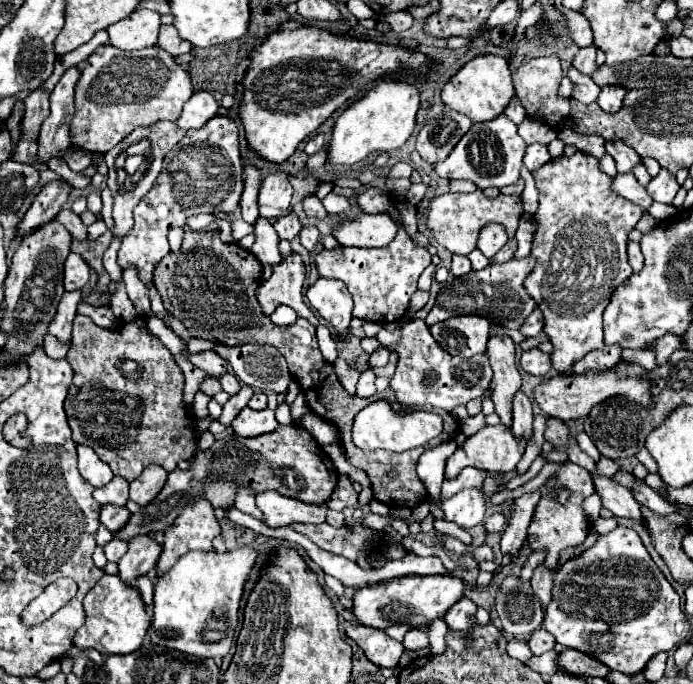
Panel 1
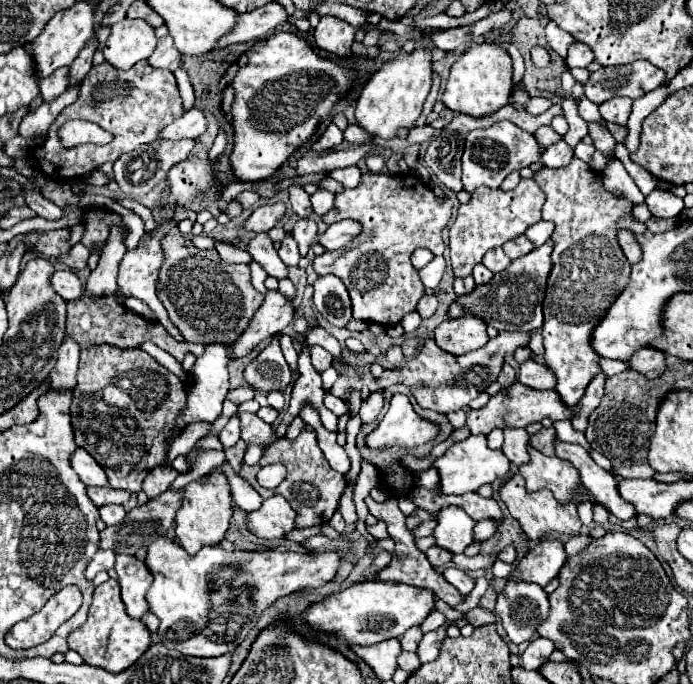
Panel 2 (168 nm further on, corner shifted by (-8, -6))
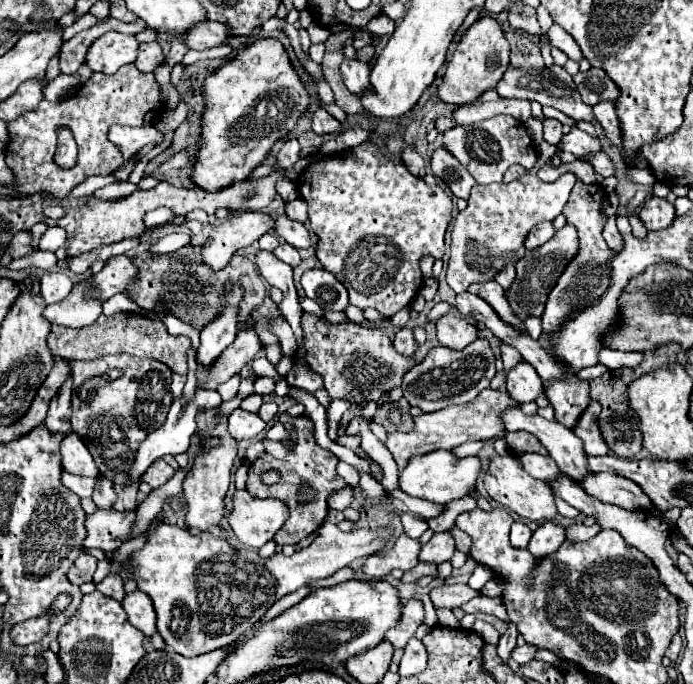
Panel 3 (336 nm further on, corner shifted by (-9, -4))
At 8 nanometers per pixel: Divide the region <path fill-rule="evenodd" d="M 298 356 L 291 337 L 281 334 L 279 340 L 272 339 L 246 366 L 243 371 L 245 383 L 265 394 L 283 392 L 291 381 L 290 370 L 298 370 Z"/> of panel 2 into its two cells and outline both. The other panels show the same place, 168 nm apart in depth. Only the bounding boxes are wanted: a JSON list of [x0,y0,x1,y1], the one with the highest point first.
[[279,334,299,370],[243,339,291,394]]

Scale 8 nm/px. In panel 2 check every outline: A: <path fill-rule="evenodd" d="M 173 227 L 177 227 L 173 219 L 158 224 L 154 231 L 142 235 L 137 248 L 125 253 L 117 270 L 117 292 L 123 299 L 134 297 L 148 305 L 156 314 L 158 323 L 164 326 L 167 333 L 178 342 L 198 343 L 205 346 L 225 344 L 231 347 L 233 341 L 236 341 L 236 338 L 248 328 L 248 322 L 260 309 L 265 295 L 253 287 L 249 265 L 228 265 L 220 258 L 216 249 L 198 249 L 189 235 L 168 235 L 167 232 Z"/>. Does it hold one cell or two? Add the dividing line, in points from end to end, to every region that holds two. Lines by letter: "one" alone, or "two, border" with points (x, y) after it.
A: two, border (166, 233), (160, 241), (162, 263), (155, 282), (155, 293), (169, 320), (185, 341)

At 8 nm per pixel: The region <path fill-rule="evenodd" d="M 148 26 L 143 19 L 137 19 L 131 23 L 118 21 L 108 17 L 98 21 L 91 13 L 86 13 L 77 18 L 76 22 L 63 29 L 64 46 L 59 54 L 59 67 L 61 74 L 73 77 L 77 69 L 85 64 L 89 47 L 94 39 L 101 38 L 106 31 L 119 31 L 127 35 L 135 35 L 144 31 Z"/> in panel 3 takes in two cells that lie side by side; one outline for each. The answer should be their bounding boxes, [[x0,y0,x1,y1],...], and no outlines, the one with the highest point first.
[[63,12,97,42],[59,17,148,77]]

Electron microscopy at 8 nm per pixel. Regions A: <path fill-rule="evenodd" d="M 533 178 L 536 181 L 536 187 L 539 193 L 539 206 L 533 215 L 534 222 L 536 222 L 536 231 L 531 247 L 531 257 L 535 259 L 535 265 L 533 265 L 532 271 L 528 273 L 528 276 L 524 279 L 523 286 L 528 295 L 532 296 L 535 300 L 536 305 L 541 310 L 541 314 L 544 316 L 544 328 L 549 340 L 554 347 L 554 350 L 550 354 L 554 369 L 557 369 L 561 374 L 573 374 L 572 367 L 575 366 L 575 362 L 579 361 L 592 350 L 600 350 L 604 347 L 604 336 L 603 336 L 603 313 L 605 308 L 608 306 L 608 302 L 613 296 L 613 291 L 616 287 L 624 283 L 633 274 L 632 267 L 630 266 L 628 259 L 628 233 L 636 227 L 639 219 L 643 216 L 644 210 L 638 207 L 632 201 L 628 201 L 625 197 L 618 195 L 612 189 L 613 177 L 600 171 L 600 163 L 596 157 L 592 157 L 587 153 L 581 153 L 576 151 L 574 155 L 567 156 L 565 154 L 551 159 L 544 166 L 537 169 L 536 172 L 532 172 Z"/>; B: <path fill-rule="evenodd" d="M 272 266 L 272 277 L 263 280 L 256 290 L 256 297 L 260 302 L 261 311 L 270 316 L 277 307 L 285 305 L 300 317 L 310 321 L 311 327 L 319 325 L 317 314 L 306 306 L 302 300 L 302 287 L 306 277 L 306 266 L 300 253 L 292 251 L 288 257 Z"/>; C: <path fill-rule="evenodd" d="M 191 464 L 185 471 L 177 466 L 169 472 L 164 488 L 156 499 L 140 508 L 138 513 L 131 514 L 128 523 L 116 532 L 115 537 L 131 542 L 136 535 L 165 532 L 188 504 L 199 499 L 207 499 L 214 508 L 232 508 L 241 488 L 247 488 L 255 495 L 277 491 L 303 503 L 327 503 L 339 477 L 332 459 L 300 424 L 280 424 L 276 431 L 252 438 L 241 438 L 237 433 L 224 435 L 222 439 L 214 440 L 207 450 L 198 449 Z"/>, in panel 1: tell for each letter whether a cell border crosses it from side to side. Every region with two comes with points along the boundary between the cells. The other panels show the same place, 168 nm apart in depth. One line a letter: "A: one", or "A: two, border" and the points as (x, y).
A: one
B: one
C: one

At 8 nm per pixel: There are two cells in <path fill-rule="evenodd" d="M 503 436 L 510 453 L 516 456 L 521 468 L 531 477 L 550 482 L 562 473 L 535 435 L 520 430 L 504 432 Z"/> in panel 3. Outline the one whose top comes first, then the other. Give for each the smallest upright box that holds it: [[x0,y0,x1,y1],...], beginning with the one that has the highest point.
[[503,430,548,456],[516,452,562,482]]

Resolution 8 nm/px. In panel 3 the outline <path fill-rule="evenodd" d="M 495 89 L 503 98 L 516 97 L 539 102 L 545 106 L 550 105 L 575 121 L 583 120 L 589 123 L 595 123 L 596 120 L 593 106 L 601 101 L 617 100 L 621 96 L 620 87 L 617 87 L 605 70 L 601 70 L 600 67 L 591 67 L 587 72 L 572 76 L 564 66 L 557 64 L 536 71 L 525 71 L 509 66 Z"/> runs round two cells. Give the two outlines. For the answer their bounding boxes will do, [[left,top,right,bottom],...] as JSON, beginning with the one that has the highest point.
[[495,64,595,123],[573,67,621,106]]

